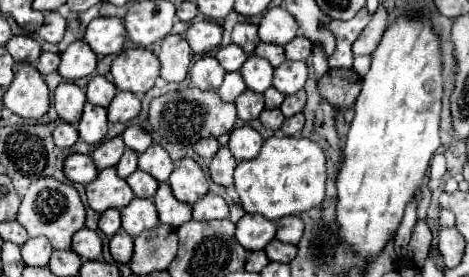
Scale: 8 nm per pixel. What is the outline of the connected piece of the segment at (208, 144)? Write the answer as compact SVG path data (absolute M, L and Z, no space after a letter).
M202 139L200 143L194 145L194 151L204 159L212 159L218 149L220 149L220 143L216 139Z

